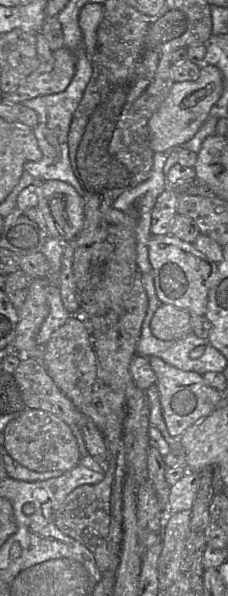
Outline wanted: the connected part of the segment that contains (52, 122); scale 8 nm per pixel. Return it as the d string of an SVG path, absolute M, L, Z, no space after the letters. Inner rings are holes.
M76 43L75 46L67 49L75 51L77 54L76 71L68 87L60 93L42 95L23 102L38 114L38 125L33 129L33 132L43 154L41 160L26 163L24 169L28 174L32 175L36 181L64 181L72 185L81 196L85 196L85 190L82 188L71 166L68 133L73 114L92 76L92 63L91 56L85 52L84 48L80 49Z

